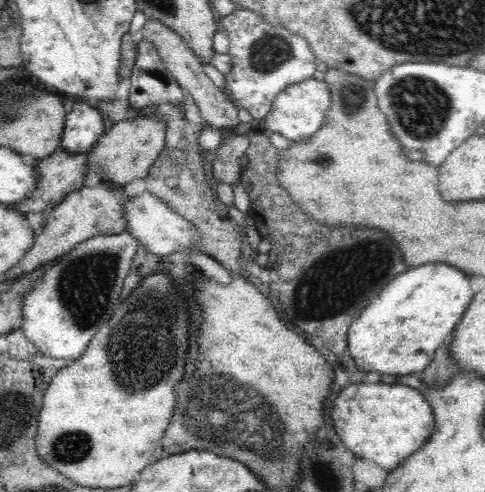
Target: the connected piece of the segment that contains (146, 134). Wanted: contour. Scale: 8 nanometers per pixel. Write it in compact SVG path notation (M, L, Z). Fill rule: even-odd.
M157 116L122 120L113 125L96 142L87 156L87 172L94 172L100 182L125 187L137 178L146 177L149 168L164 150L165 122Z

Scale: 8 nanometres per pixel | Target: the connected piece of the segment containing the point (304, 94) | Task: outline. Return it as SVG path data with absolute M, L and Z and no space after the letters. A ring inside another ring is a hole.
M313 77L308 78L308 80L294 84L277 94L270 112L261 123L264 124L269 134L278 132L284 138L297 143L310 138L322 126L330 104L330 89L325 82Z

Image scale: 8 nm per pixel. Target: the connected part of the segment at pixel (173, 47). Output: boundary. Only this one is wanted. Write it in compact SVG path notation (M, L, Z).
M147 18L145 26L142 28L138 35L142 41L153 44L157 49L157 54L168 72L173 75L173 78L181 86L183 90L188 90L190 96L194 99L196 106L200 110L200 116L205 120L208 125L213 128L231 128L238 126L241 123L238 119L237 111L238 106L234 101L226 99L225 94L218 89L206 76L202 70L202 64L195 53L184 43L181 36L176 32L170 30L162 21L154 20L154 18Z

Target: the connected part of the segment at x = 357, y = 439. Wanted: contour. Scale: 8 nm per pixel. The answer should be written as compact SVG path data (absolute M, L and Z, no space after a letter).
M348 383L332 400L330 420L332 420L334 430L340 440L357 458L375 462L380 468L390 472L406 456L416 452L433 434L435 426L432 409L420 391L406 385L400 385L400 383Z

